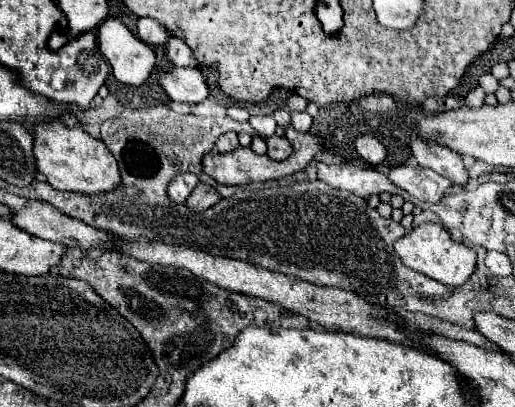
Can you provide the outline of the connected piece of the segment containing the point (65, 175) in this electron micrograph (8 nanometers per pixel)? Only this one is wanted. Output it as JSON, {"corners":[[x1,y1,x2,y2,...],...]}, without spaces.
{"corners":[[59,122,49,126,39,126,33,132,33,140,35,140,33,154,37,158,37,168,41,174,47,176,49,184,57,190,93,196,93,194,111,192,123,184,119,178,119,164,115,156,111,156,103,140,93,138,83,128,69,128]]}

